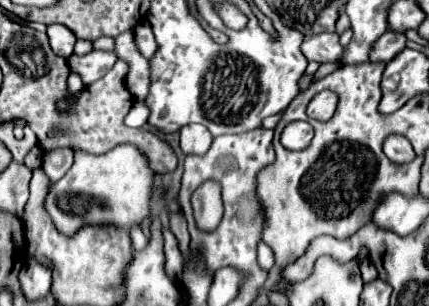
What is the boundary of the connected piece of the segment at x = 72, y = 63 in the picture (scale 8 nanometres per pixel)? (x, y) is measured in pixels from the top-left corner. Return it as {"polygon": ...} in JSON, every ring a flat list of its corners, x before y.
{"polygon":[[91,51,83,57,79,55,71,55,67,59,69,71,77,73,83,81,83,85,91,85,93,81,101,79,113,65,115,65,117,57,115,53,107,53,107,51]]}

